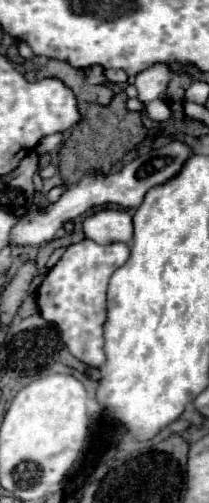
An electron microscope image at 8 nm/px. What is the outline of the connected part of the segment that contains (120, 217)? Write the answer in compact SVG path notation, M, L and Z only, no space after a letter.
M102 209L90 217L84 219L82 231L86 239L92 239L94 243L116 243L116 241L132 241L132 217L126 211L114 211L114 209Z

